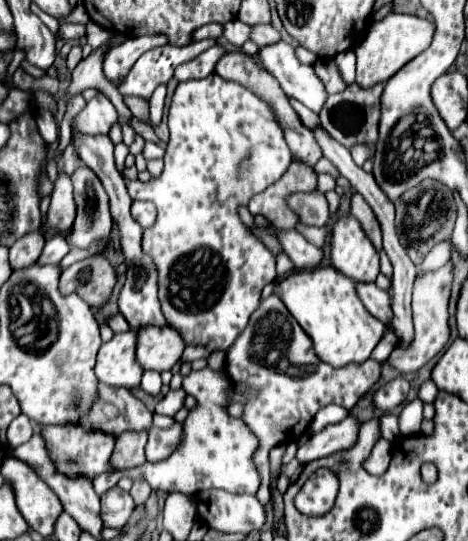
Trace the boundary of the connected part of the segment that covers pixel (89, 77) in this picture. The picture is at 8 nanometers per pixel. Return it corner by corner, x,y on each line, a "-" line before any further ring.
105,44
105,46
101,46
99,50
93,50
85,60
81,60
81,64
75,68
75,72
73,72
73,76
71,76
71,88
69,88
69,96
67,96
67,100
73,96
73,94
79,94
79,92
83,92
85,88
99,88
99,90
106,95
106,97
111,101
115,108
118,111
120,122
122,124
126,123
126,120
132,117
132,114
127,108
125,104
123,104
123,98
121,98
121,94
119,94
119,90
105,78
105,74
103,74
103,60
105,60
105,54
111,50
111,44

